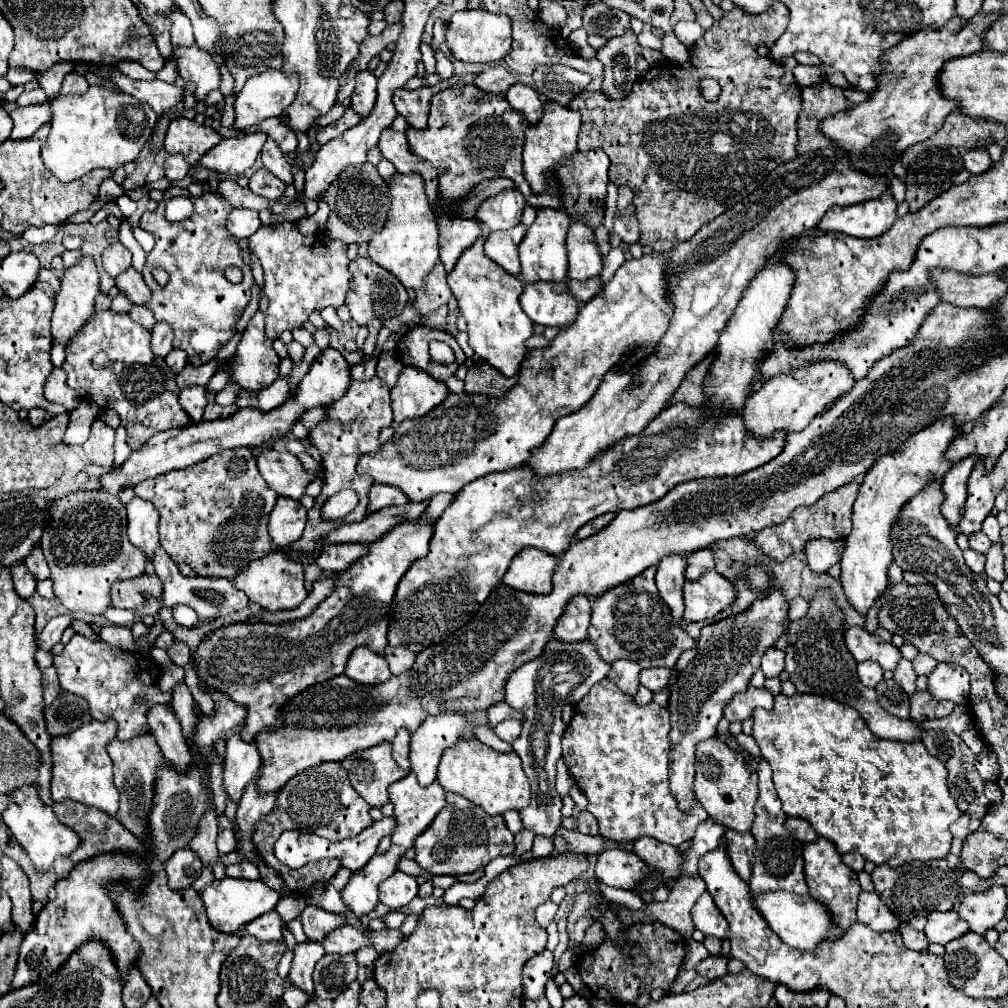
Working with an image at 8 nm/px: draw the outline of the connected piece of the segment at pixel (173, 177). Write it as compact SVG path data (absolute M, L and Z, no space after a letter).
M170 155L170 157L166 159L166 163L164 163L164 177L170 179L170 181L180 181L180 179L186 177L188 167L190 167L190 165L184 161L184 157L180 157L180 155Z

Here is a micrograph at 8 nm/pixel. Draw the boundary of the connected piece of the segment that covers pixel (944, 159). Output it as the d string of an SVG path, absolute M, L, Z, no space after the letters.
M958 111L950 113L948 119L944 121L944 127L940 131L936 131L936 135L932 135L928 141L917 143L916 145L908 148L901 160L904 167L907 170L904 183L906 186L905 200L910 203L910 211L918 211L922 209L930 199L938 197L940 193L946 191L946 181L948 181L948 187L952 187L952 181L954 177L960 173L962 169L962 153L966 151L966 147L986 147L988 139L990 139L990 133L986 135L986 131L994 131L994 141L1002 143L1006 137L1002 137L1004 129L1002 125L996 125L992 127L990 121L974 121Z

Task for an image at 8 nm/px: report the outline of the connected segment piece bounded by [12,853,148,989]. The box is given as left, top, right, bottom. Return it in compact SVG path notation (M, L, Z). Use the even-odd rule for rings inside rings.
M104 853L92 861L86 861L70 871L66 879L60 879L54 885L54 899L44 905L44 909L36 915L34 927L24 935L20 943L20 959L16 967L16 975L12 981L12 989L20 989L24 985L36 983L48 975L52 975L82 943L90 939L104 941L114 953L118 971L122 981L128 977L128 967L136 963L140 953L140 945L126 931L124 919L120 917L114 901L110 901L106 887L118 879L124 879L132 889L144 889L148 881L146 863L136 855L110 855Z

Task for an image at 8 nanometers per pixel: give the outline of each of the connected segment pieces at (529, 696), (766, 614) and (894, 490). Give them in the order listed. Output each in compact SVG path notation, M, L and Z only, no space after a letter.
M552 641L544 647L542 655L524 663L516 669L506 683L506 703L514 709L520 709L526 715L522 723L524 729L520 737L512 743L514 751L520 755L524 773L532 785L532 799L520 811L522 823L526 829L536 831L536 835L552 837L556 827L562 823L562 799L554 787L556 761L562 757L562 735L566 725L562 723L562 707L572 701L580 701L594 683L602 681L610 665L596 653L594 645L588 641L582 643L562 643Z
M772 591L768 597L758 599L750 605L750 609L742 615L722 619L718 623L706 625L702 629L702 637L696 641L698 657L688 663L688 667L678 675L676 685L670 691L670 701L668 701L668 711L670 711L670 721L672 721L672 731L670 731L670 741L672 741L672 751L670 751L670 789L672 795L678 799L680 809L690 809L694 801L694 749L696 743L710 739L716 735L716 725L722 719L722 709L724 705L738 693L744 691L750 683L750 677L756 669L760 669L760 659L768 647L772 647L778 637L784 633L784 623L788 621L788 601L780 591Z
M944 417L928 425L928 429L916 433L916 437L910 437L896 455L880 457L880 461L876 461L876 465L866 473L852 511L854 527L852 533L846 537L846 549L840 561L842 565L840 581L848 601L854 605L856 611L866 615L868 609L882 595L884 587L888 587L886 571L894 559L892 543L890 543L892 521L896 521L900 513L900 505L904 505L908 497L920 493L926 485L932 483L932 479L942 479L944 473L952 467L944 459L944 451L956 437L956 431L958 429L954 427L952 417Z

